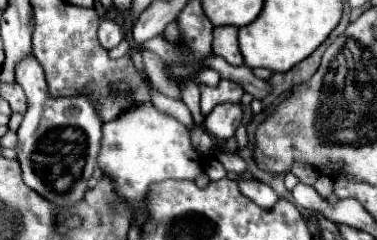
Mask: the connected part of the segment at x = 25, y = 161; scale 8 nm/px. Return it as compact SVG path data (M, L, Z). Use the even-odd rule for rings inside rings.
M28 55L16 63L16 83L22 85L28 97L28 111L24 113L24 121L18 129L16 147L24 183L60 207L72 205L80 201L88 189L86 179L90 179L96 169L102 121L96 117L94 105L88 101L88 97L52 101L44 81L44 69L34 55ZM74 145L76 157L70 157L74 155Z

